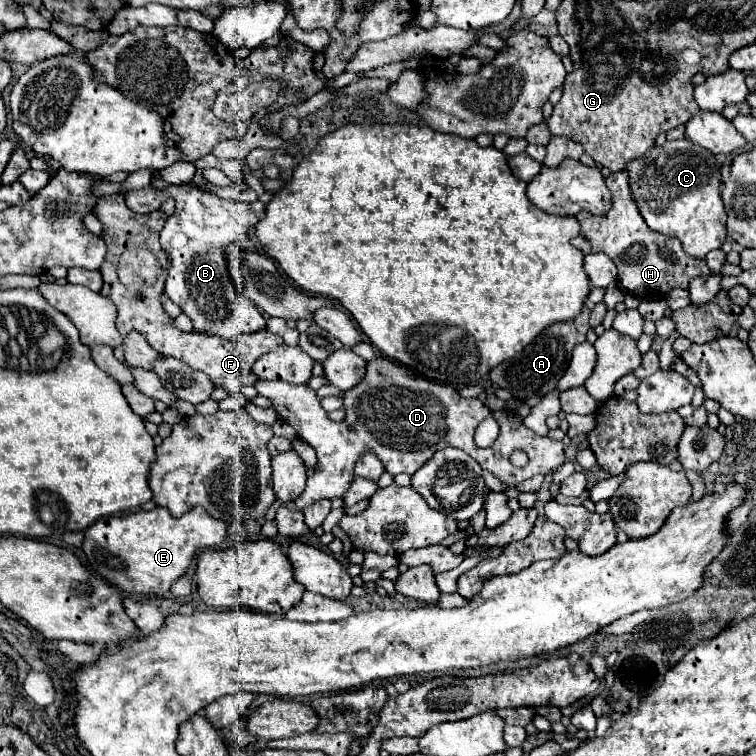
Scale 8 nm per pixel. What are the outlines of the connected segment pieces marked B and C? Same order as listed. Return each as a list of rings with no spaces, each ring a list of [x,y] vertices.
[[[191,184],[171,186],[163,192],[141,188],[129,192],[125,196],[125,202],[133,212],[149,214],[159,210],[161,202],[169,196],[177,202],[175,214],[167,218],[159,236],[161,248],[169,258],[165,294],[183,310],[183,314],[191,318],[195,332],[207,332],[225,340],[235,340],[239,336],[265,328],[265,318],[255,308],[255,304],[251,300],[245,300],[241,292],[231,284],[225,260],[225,246],[229,242],[241,242],[243,238],[247,238],[249,226],[257,224],[257,216],[251,212],[249,204],[221,200],[215,194],[203,192]]]
[[[689,138],[667,140],[663,146],[653,146],[641,158],[629,162],[625,170],[629,174],[629,186],[633,200],[639,208],[639,214],[643,216],[643,220],[651,230],[667,236],[677,236],[683,244],[683,250],[695,258],[704,259],[710,251],[721,248],[727,236],[725,230],[727,214],[721,200],[721,166],[715,154],[711,154],[703,146],[689,142]]]

